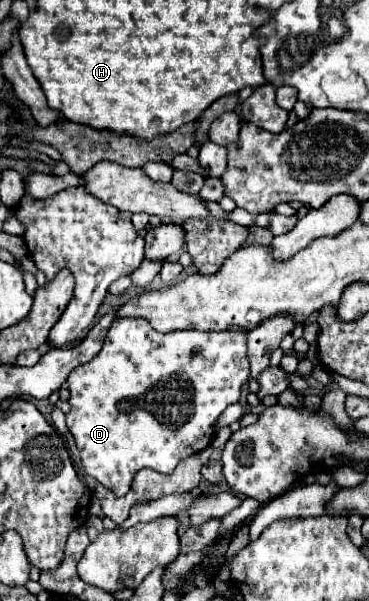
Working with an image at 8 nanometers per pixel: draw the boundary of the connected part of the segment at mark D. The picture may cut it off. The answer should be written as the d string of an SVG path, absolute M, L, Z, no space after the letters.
M126 317L126 319L116 319L110 329L108 329L108 337L104 341L104 347L102 351L86 365L82 367L76 367L70 375L68 375L68 385L70 385L70 413L66 415L66 425L70 429L70 433L74 435L76 439L76 445L80 449L80 457L82 457L82 465L86 469L86 473L94 479L98 479L106 489L110 489L114 495L122 497L130 491L130 485L132 485L132 479L134 475L148 467L148 469L154 469L158 473L172 473L176 469L176 465L186 459L188 455L194 455L194 453L200 453L202 449L206 449L214 435L216 435L216 429L214 429L214 423L216 419L220 417L220 413L236 403L240 399L240 391L242 391L242 385L246 383L246 379L250 377L250 363L248 363L248 353L246 353L246 333L244 331L220 331L220 333L202 333L202 331L174 331L174 333L158 333L154 331L148 321L144 319L134 319L134 317Z

